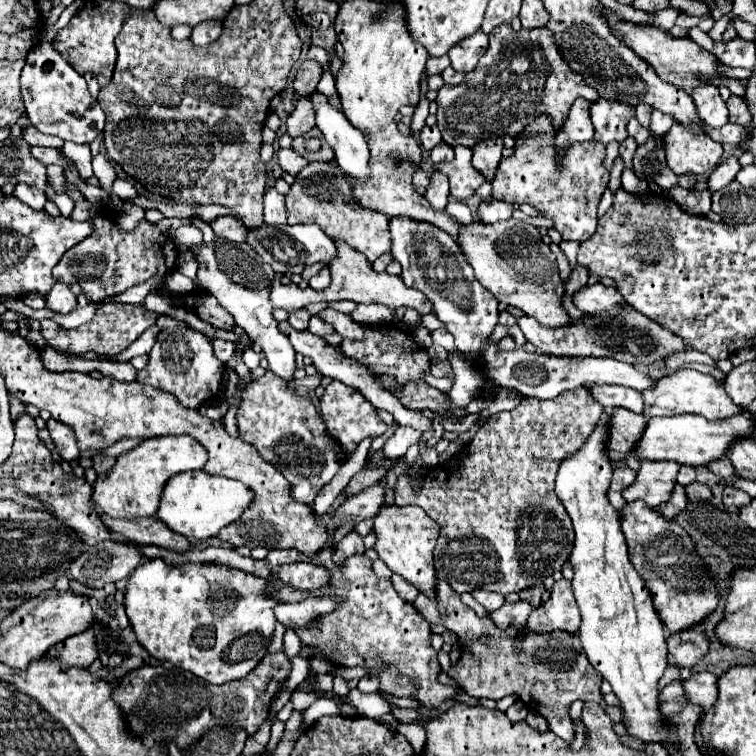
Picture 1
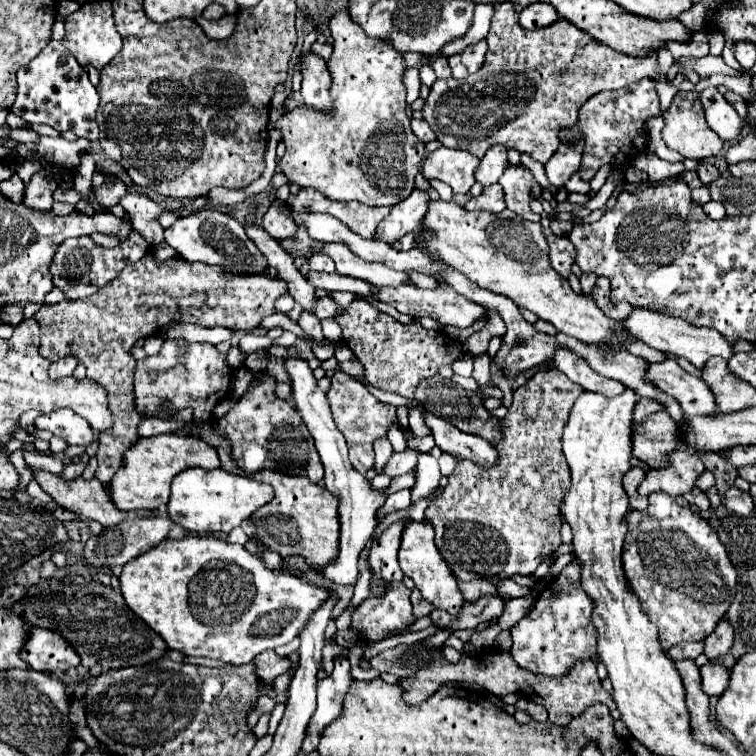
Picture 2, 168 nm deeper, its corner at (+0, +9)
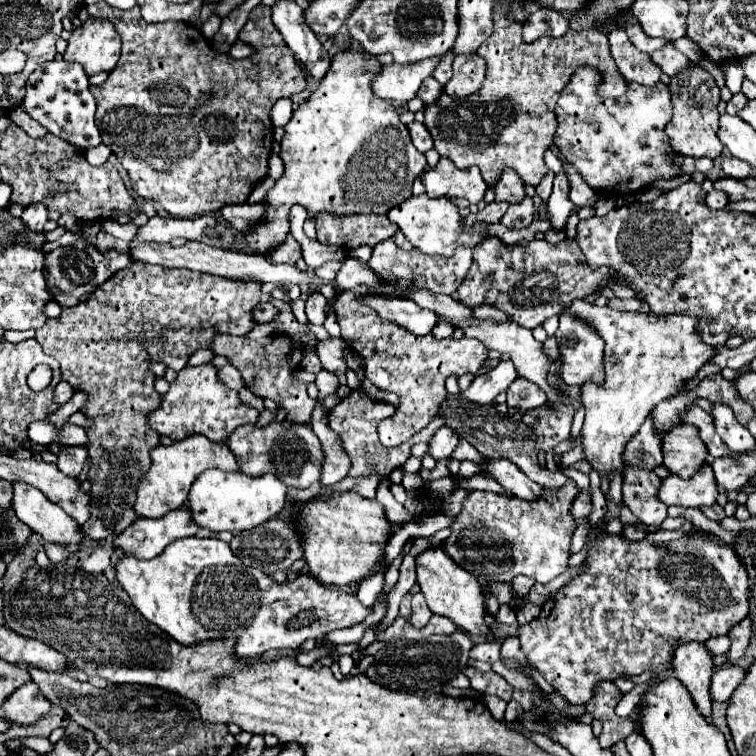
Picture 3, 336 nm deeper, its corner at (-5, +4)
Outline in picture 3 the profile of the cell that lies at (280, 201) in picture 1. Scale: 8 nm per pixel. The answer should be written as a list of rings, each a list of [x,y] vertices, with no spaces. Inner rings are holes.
[[[290,233],[278,247],[274,247],[274,251],[270,251],[270,259],[274,263],[290,263],[290,265],[294,265],[300,257],[302,257],[300,243]]]

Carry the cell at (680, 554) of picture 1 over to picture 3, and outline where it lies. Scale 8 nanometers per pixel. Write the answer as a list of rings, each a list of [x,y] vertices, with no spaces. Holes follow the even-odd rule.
[[[696,531],[694,535],[690,535],[686,541],[684,541],[684,551],[672,551],[670,545],[646,545],[644,541],[630,541],[626,539],[622,533],[612,533],[608,535],[604,541],[596,543],[588,557],[584,559],[584,565],[582,565],[582,571],[580,575],[576,575],[572,581],[568,581],[564,587],[558,589],[558,593],[554,597],[550,597],[538,619],[532,619],[528,625],[522,625],[518,629],[518,637],[520,637],[520,647],[522,647],[522,653],[526,657],[526,661],[536,667],[542,677],[564,697],[568,699],[570,703],[586,703],[590,697],[592,697],[592,691],[594,691],[594,685],[598,681],[614,681],[618,677],[622,677],[624,673],[626,675],[640,675],[644,671],[652,671],[652,673],[662,673],[666,669],[672,669],[672,655],[674,651],[682,645],[682,643],[690,643],[690,641],[698,641],[698,643],[704,643],[706,639],[710,637],[716,637],[716,635],[726,635],[736,623],[740,623],[744,617],[748,615],[748,575],[746,575],[746,569],[742,567],[740,559],[736,557],[732,545],[728,545],[726,541],[722,541],[718,535],[714,533],[706,533],[706,531]]]

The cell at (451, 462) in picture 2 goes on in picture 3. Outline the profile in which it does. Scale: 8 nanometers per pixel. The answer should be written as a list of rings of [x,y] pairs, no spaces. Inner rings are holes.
[[[474,475],[469,479],[470,489],[490,491],[494,493],[504,493],[506,495],[512,495],[510,491],[504,489],[500,484],[491,478],[483,478],[478,475]]]

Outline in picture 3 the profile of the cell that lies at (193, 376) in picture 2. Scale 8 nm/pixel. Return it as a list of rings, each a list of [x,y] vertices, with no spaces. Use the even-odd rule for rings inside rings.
[[[202,363],[198,367],[186,365],[180,369],[176,379],[170,383],[168,393],[162,395],[160,407],[146,415],[146,421],[154,431],[174,441],[182,441],[190,435],[206,435],[214,443],[224,443],[236,427],[254,423],[256,419],[258,411],[240,403],[238,393],[220,381],[218,367],[212,363]]]

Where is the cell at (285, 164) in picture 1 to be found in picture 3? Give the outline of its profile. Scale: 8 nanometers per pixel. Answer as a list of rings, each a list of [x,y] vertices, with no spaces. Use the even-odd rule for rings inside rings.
[[[352,47],[338,51],[326,77],[320,81],[320,87],[304,103],[300,103],[292,119],[284,125],[280,151],[280,157],[284,161],[284,175],[266,195],[266,203],[270,205],[270,209],[264,225],[258,225],[246,233],[246,243],[250,249],[266,253],[268,249],[284,241],[286,233],[290,231],[288,211],[294,203],[302,205],[308,215],[318,215],[320,211],[332,211],[336,215],[386,213],[390,211],[390,207],[396,207],[398,203],[412,197],[412,183],[426,171],[428,163],[426,157],[412,145],[408,127],[400,121],[400,113],[390,103],[390,99],[378,99],[378,95],[370,91],[370,83],[374,75],[378,75],[380,65],[382,63],[376,57],[364,57],[362,51]]]

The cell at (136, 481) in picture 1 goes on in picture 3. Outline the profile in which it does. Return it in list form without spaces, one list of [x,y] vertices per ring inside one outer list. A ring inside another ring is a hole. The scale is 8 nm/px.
[[[190,435],[172,445],[158,445],[152,453],[152,465],[146,475],[142,475],[142,483],[138,485],[138,499],[134,503],[134,513],[138,517],[162,517],[172,509],[178,509],[186,503],[192,481],[206,469],[222,469],[222,471],[238,471],[236,459],[230,449],[222,443],[208,441],[204,435]]]

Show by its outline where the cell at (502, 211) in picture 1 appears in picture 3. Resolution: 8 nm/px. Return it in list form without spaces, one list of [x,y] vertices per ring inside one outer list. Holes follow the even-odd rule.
[[[490,203],[490,205],[486,205],[482,211],[470,213],[470,215],[464,219],[464,225],[468,227],[468,225],[472,225],[472,223],[476,223],[476,221],[500,223],[500,219],[502,219],[502,215],[506,213],[506,209],[508,209],[506,203]]]

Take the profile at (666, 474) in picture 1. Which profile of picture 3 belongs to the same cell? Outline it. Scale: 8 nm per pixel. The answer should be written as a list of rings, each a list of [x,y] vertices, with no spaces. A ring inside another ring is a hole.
[[[704,463],[698,475],[690,479],[682,479],[678,475],[668,475],[662,479],[662,487],[658,489],[658,499],[664,505],[682,505],[682,507],[706,507],[714,505],[718,497],[718,485],[714,483],[714,471],[708,463]]]

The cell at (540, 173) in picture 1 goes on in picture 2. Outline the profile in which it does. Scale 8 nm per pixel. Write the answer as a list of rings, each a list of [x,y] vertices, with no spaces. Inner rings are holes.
[[[509,166],[499,180],[505,192],[507,208],[525,220],[537,220],[537,214],[533,214],[529,208],[529,192],[533,180],[535,178],[531,170],[525,166]]]

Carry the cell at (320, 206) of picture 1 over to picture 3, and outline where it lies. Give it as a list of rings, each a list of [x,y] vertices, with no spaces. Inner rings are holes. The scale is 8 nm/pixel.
[[[326,211],[316,217],[316,229],[318,241],[346,251],[360,245],[374,247],[398,231],[386,215],[330,215]]]

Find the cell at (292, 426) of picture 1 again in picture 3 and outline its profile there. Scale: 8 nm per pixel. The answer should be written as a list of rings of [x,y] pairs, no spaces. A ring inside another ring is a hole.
[[[272,421],[264,427],[258,427],[256,423],[248,423],[238,427],[226,441],[234,457],[238,459],[238,469],[250,477],[272,473],[282,483],[294,489],[306,489],[312,483],[320,481],[320,467],[322,467],[322,449],[320,441],[314,435],[314,431],[304,423],[290,423],[284,421]]]

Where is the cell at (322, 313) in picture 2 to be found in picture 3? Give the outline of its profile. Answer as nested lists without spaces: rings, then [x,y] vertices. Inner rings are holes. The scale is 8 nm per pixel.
[[[312,293],[312,295],[308,297],[308,301],[306,301],[306,315],[308,315],[308,321],[314,323],[314,325],[322,325],[324,319],[326,319],[326,315],[328,315],[326,307],[328,307],[326,297],[324,297],[322,293]]]

